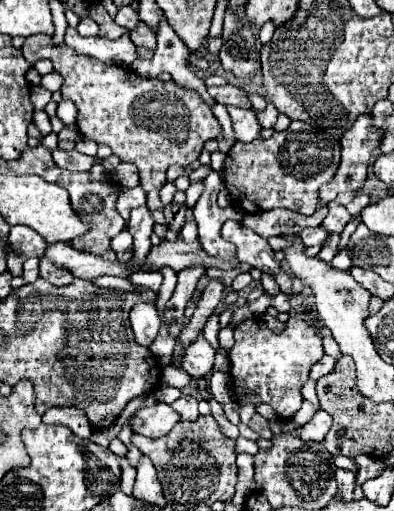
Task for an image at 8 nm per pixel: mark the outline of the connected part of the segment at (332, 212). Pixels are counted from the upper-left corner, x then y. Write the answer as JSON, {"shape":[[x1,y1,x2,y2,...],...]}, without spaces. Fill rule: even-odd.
{"shape":[[334,201,328,205,328,215,326,215,326,219,322,221,322,227,324,229,328,229,328,233,332,235,332,233,342,233,342,229,346,227,346,223,350,221,352,217,350,217,350,213,346,211,346,207,342,207,342,205,336,205]]}

